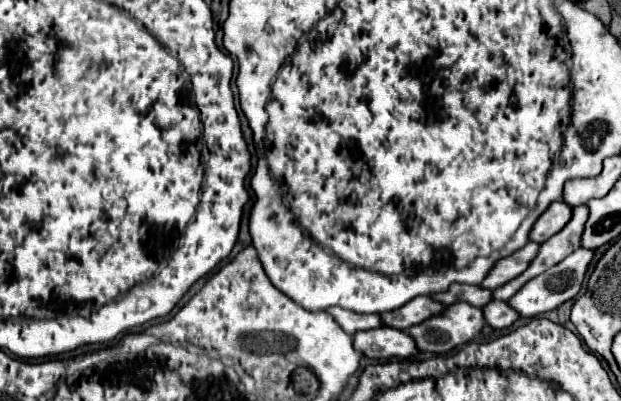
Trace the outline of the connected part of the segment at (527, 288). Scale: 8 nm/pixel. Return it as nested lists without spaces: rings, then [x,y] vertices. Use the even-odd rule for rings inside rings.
[[[578,248],[576,252],[572,252],[570,256],[566,256],[560,264],[552,266],[550,270],[546,270],[544,274],[532,278],[530,282],[526,282],[522,286],[522,290],[518,290],[510,300],[508,300],[508,306],[514,308],[520,318],[532,318],[532,316],[538,316],[542,312],[548,312],[548,310],[554,310],[558,308],[560,304],[564,304],[566,300],[574,298],[580,288],[582,288],[582,280],[584,280],[584,274],[586,274],[586,268],[588,268],[588,262],[592,260],[592,254],[590,250],[584,250],[584,248]]]

